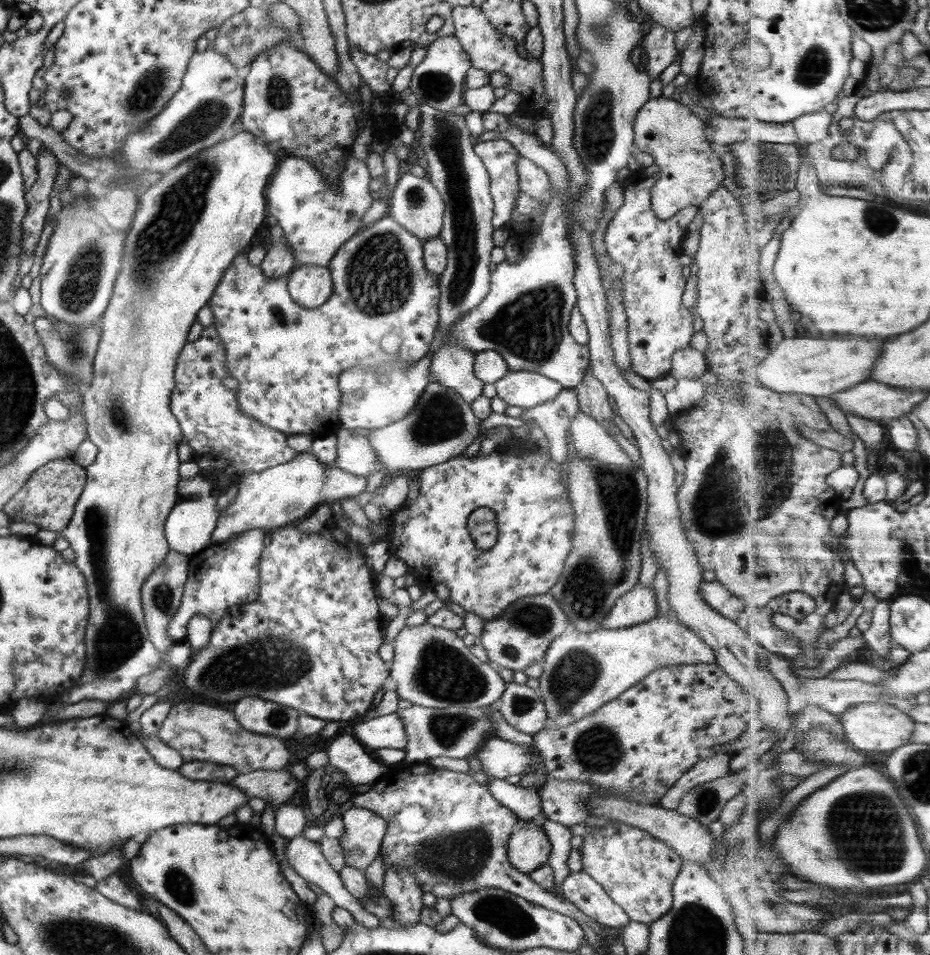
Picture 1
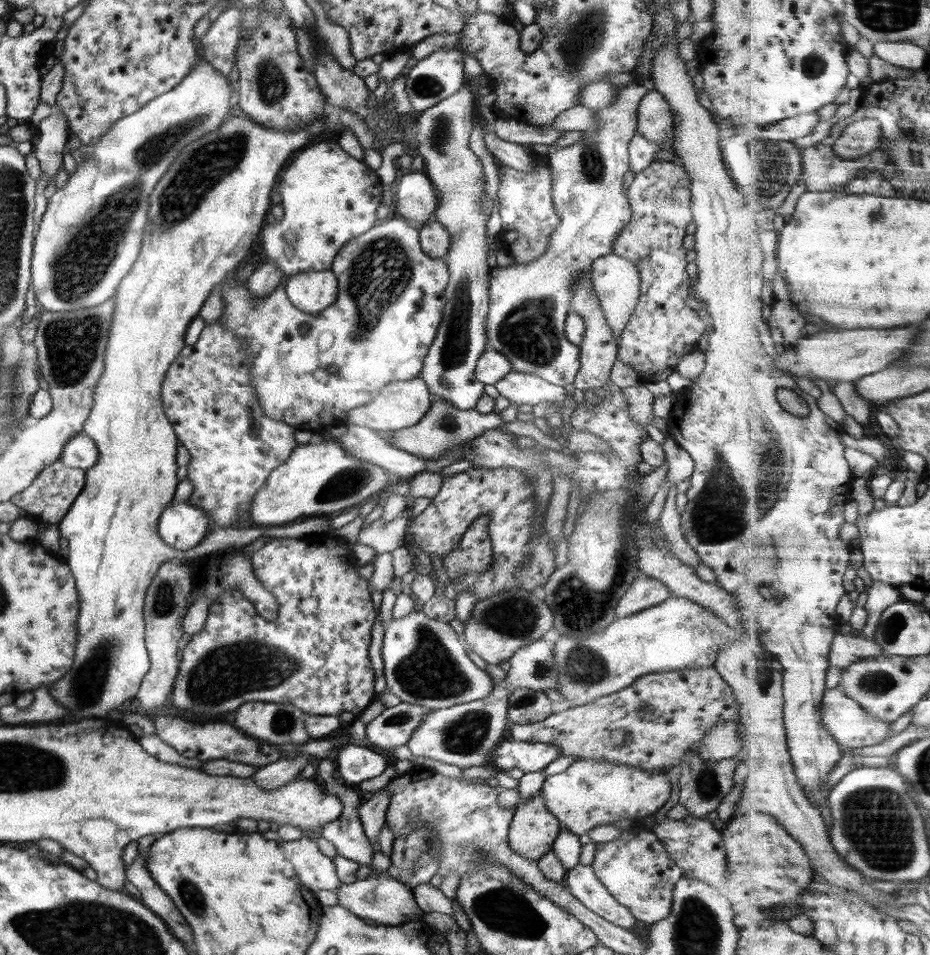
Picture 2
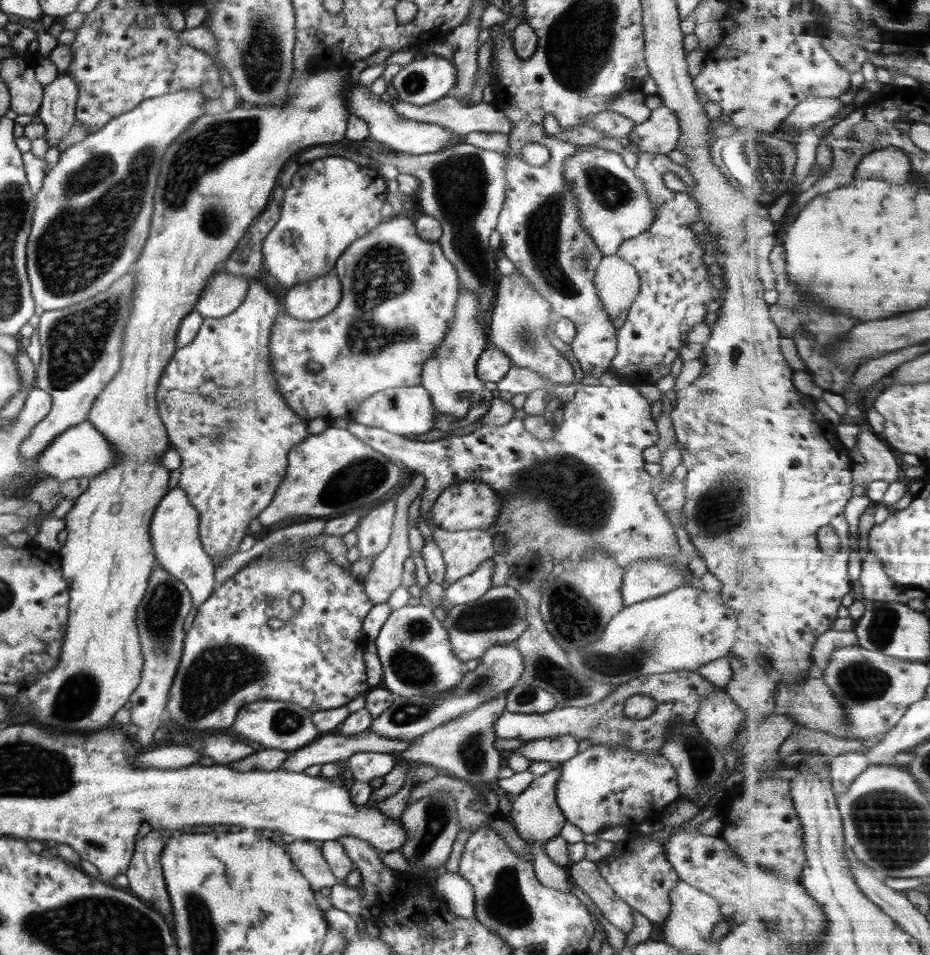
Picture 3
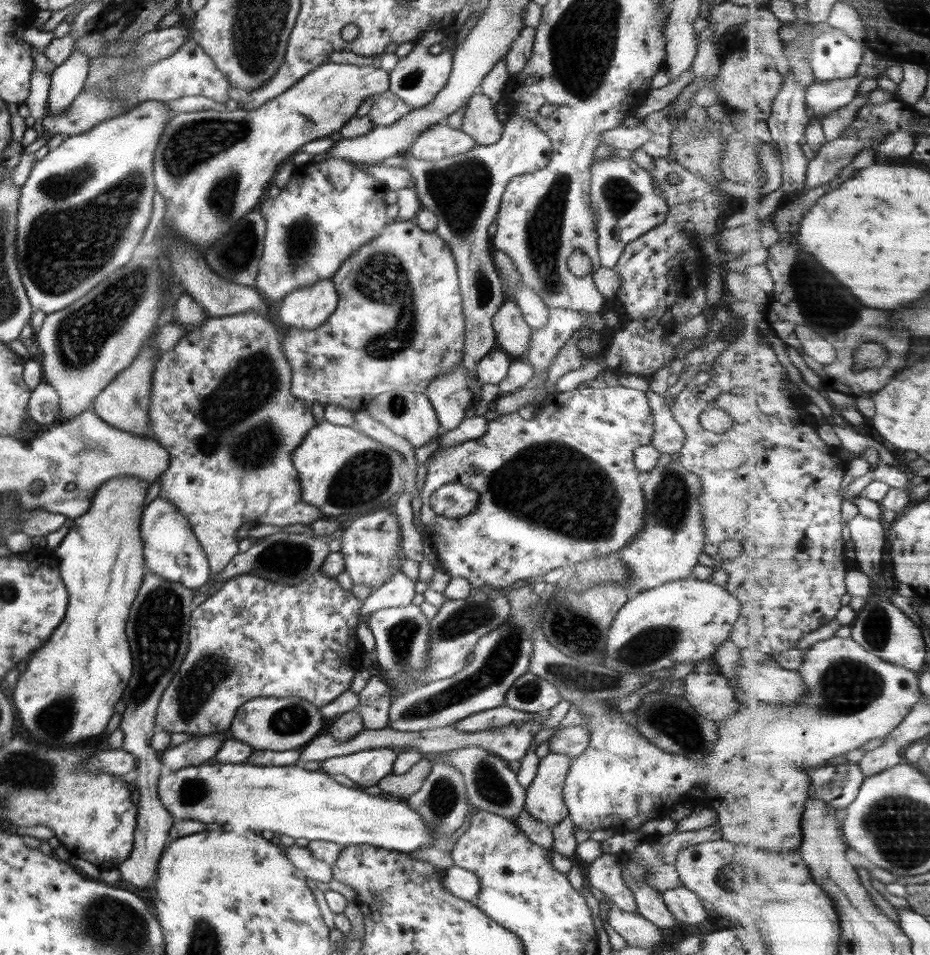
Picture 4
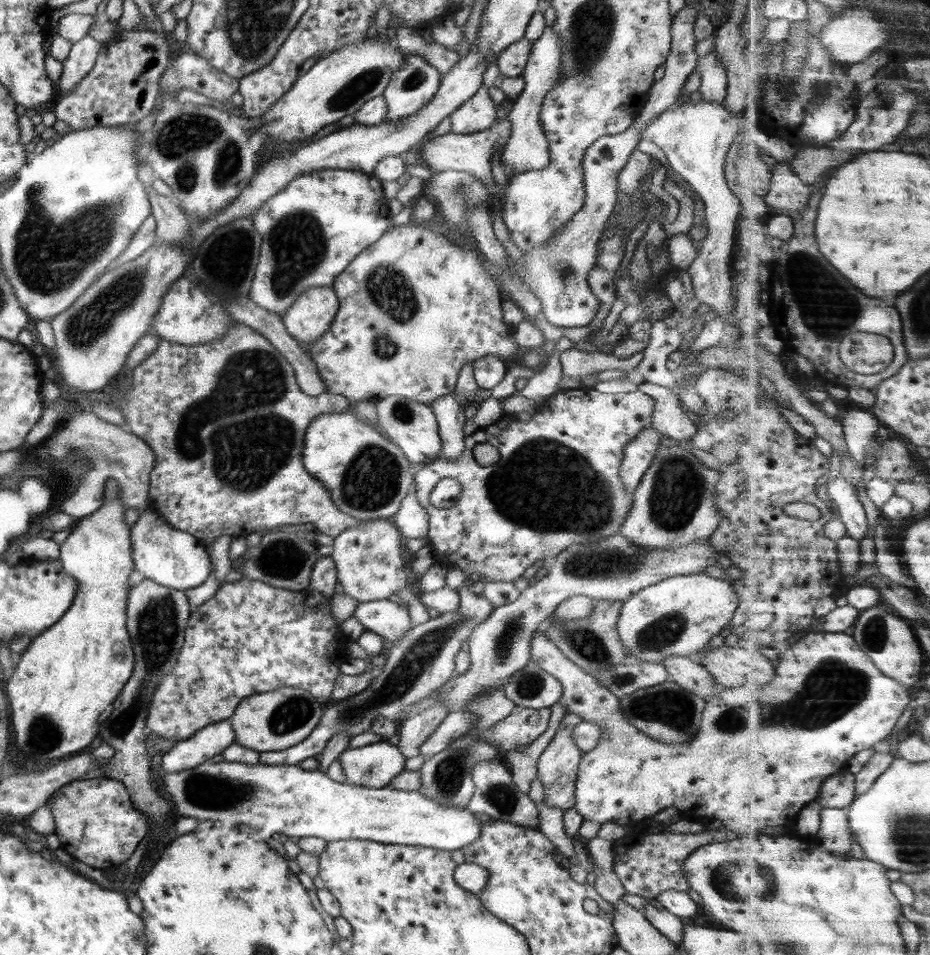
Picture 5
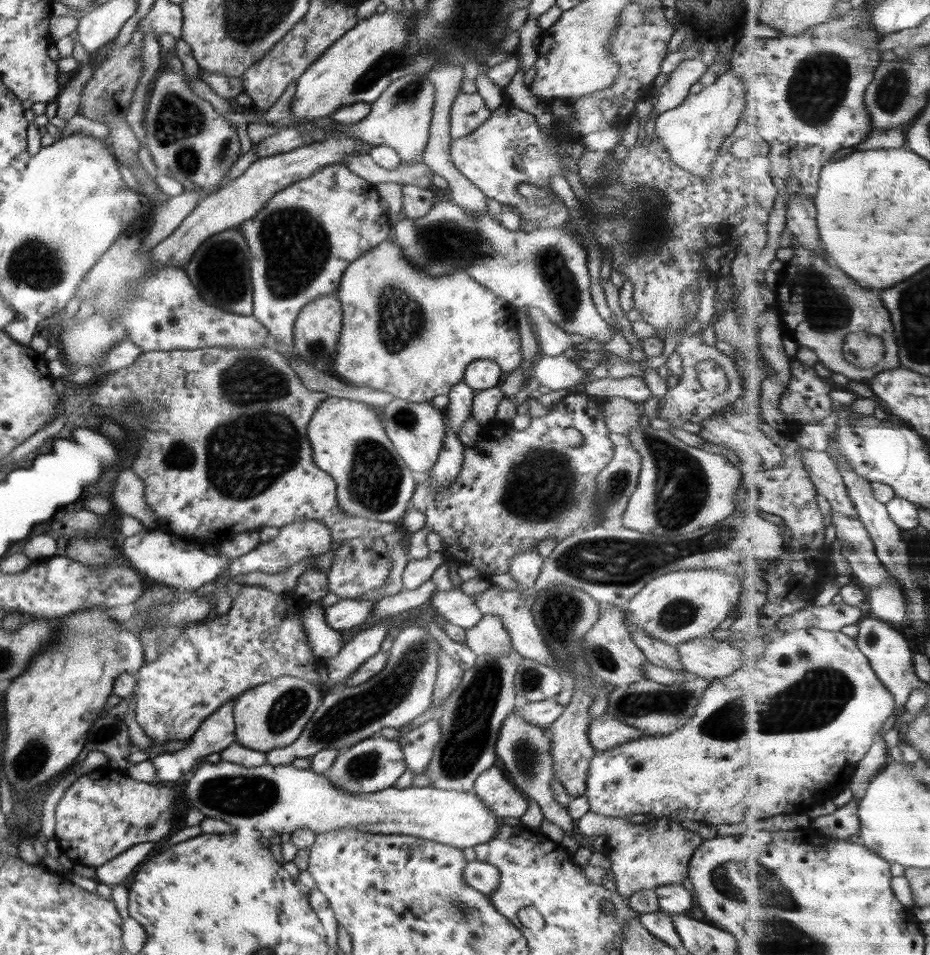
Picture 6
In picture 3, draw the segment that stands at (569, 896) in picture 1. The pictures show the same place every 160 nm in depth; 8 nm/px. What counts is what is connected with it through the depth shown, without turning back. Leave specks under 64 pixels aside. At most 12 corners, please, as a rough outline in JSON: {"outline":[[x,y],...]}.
{"outline":[[595,862],[567,867],[572,885],[624,933],[633,909],[616,896]]}

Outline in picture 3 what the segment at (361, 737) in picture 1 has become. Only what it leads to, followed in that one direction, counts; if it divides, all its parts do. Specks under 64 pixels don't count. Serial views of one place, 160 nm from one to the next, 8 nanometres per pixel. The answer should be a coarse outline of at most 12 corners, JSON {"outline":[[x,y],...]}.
{"outline":[[495,644],[458,687],[399,696],[369,730],[412,740],[504,697],[524,674],[515,644]]}

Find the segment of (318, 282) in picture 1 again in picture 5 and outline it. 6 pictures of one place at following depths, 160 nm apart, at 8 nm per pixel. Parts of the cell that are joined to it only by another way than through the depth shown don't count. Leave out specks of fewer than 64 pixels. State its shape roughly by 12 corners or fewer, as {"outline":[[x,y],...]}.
{"outline":[[332,287],[304,290],[281,316],[303,347],[332,324],[340,299]]}

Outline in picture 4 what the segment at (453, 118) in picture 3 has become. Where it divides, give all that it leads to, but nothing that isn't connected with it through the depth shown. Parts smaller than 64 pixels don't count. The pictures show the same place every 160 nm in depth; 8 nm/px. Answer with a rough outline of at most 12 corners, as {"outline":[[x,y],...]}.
{"outline":[[396,94],[374,96],[368,115],[390,126],[412,110]]}

